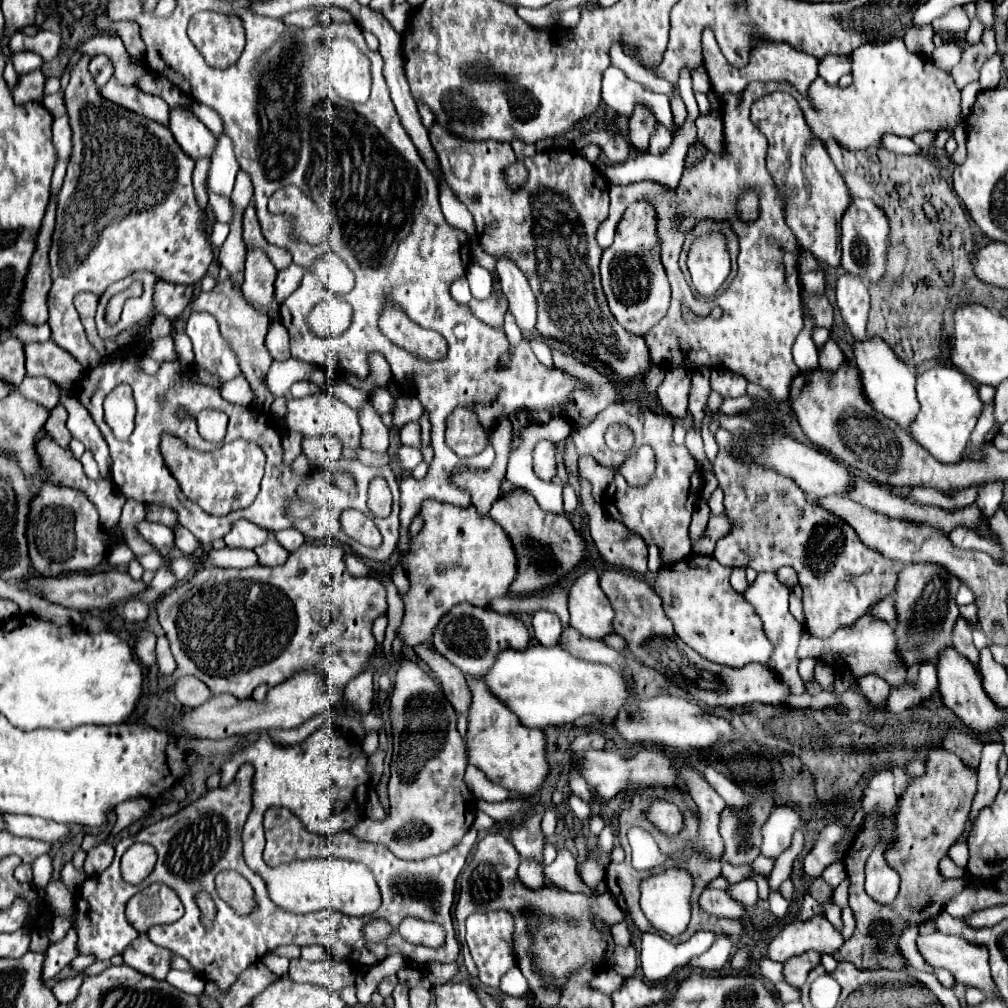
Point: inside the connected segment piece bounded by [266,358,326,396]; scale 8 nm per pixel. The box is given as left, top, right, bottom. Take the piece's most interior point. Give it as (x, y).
(290, 371)

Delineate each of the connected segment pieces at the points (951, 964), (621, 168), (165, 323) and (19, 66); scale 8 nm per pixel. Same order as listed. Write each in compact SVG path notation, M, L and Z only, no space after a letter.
M934 932L934 934L928 934L928 936L918 936L918 950L926 958L926 962L930 962L934 968L950 970L952 976L956 978L956 982L960 982L968 988L978 988L982 992L996 994L996 982L990 974L990 962L988 962L988 948L986 946L960 940L958 936Z
M682 70L680 72L680 96L688 108L688 118L686 122L682 124L682 132L678 136L674 136L674 142L672 146L662 154L662 156L652 156L650 152L646 154L638 154L634 158L628 158L626 162L622 164L610 164L606 174L610 178L610 182L614 184L628 184L628 182L636 182L636 180L652 180L656 184L662 184L666 186L670 192L674 192L678 188L678 182L680 182L680 176L682 176L682 166L684 166L684 158L686 158L686 152L690 148L690 144L696 140L696 118L700 116L700 110L698 110L698 104L694 100L694 92L692 92L692 86L690 86L690 70Z
M156 314L154 318L154 324L152 324L152 332L150 332L150 338L154 336L168 336L172 330L172 324L170 320L164 316L164 314Z
M18 52L18 54L12 54L12 64L14 64L18 74L26 74L30 70L40 68L42 60L34 52Z

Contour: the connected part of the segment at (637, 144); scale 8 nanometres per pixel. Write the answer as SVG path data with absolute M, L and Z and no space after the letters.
M636 104L632 116L630 116L629 138L630 144L638 152L646 152L649 149L651 135L655 132L658 125L656 116L650 108L644 104Z

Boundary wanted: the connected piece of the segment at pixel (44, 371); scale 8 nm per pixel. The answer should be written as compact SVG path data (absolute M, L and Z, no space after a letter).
M52 340L44 344L24 344L28 376L48 376L62 388L70 388L84 374L84 366Z

